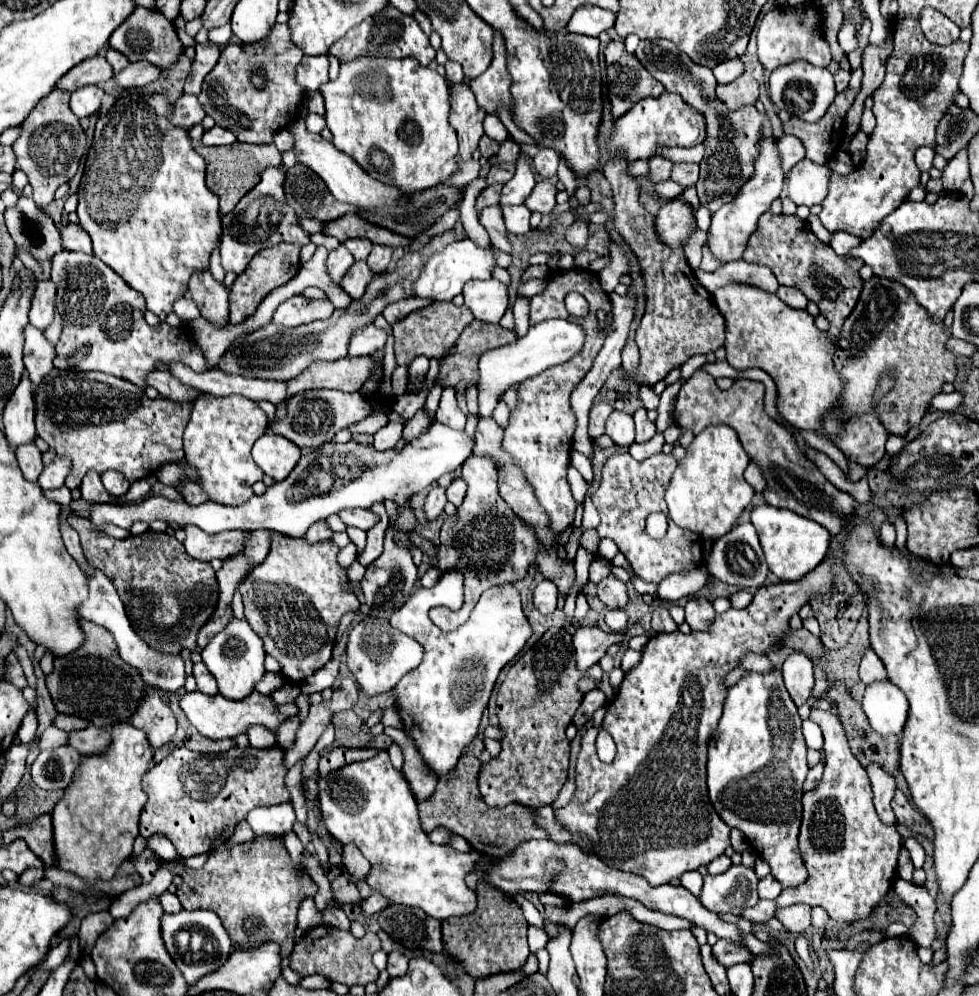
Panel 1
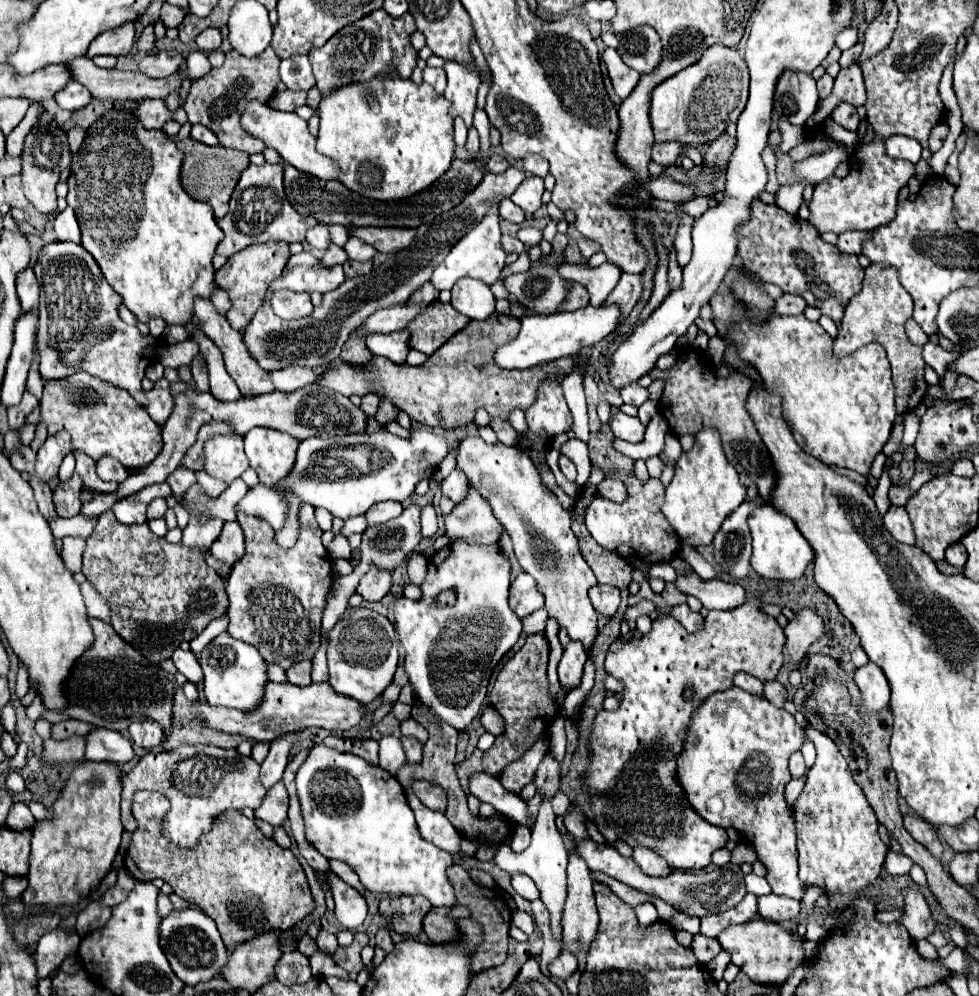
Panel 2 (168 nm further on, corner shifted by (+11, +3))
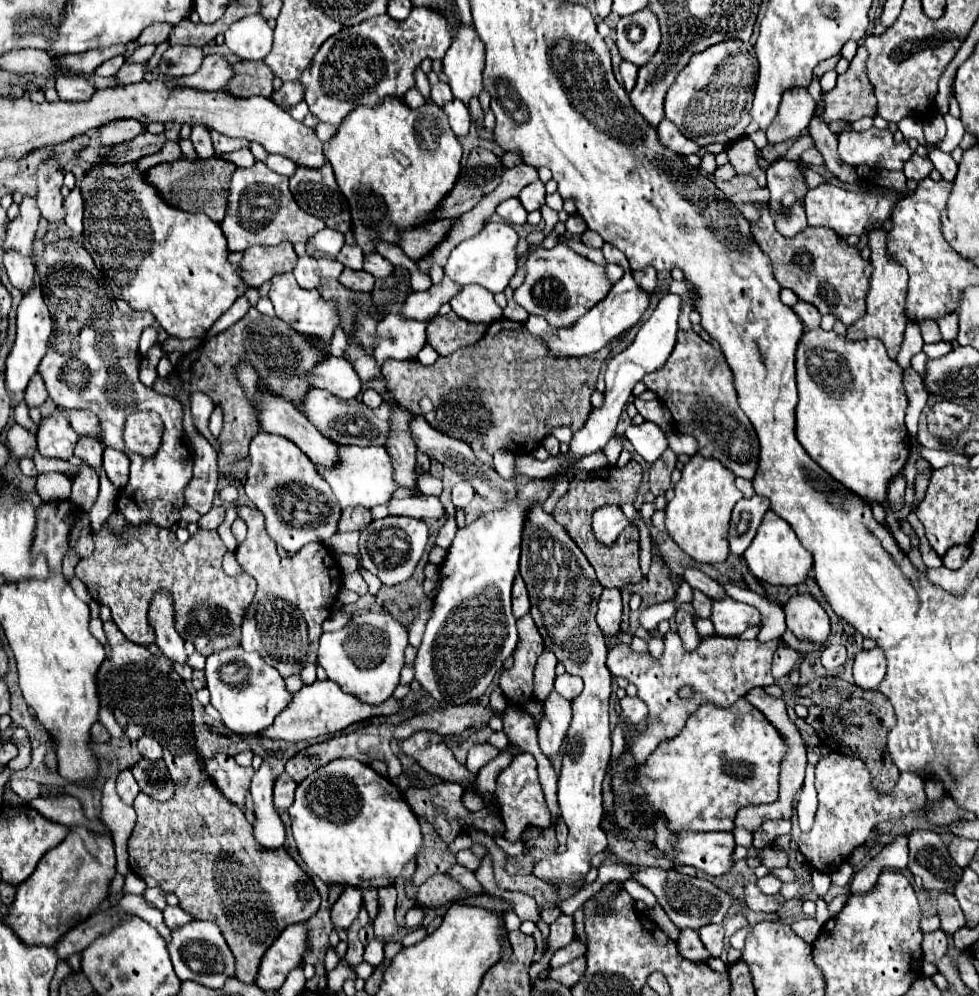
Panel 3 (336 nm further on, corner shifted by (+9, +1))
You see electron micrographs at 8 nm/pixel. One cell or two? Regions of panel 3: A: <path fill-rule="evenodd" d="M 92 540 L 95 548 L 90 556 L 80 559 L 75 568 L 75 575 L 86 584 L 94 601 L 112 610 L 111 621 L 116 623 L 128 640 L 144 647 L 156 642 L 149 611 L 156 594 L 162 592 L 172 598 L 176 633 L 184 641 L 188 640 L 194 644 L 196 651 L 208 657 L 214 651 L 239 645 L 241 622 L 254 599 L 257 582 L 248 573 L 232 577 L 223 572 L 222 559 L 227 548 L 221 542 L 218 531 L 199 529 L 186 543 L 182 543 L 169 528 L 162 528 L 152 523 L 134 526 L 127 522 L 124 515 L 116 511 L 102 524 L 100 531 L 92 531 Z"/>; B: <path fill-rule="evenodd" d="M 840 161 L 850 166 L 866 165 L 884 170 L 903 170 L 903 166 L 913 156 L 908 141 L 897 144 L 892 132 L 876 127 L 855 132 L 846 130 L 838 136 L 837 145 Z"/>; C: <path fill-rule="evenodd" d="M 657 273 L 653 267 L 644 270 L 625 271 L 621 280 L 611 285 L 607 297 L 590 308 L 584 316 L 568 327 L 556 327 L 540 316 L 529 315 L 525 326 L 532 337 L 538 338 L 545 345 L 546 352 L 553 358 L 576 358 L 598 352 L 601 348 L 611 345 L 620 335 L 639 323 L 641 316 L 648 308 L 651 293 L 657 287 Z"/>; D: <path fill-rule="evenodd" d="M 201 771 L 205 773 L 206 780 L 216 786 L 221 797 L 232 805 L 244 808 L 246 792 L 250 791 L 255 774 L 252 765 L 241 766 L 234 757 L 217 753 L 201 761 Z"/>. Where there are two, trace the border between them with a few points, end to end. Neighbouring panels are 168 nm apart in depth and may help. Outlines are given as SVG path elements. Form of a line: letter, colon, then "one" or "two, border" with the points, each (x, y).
A: one
B: one
C: two, border (632, 271), (632, 279), (649, 295)
D: one

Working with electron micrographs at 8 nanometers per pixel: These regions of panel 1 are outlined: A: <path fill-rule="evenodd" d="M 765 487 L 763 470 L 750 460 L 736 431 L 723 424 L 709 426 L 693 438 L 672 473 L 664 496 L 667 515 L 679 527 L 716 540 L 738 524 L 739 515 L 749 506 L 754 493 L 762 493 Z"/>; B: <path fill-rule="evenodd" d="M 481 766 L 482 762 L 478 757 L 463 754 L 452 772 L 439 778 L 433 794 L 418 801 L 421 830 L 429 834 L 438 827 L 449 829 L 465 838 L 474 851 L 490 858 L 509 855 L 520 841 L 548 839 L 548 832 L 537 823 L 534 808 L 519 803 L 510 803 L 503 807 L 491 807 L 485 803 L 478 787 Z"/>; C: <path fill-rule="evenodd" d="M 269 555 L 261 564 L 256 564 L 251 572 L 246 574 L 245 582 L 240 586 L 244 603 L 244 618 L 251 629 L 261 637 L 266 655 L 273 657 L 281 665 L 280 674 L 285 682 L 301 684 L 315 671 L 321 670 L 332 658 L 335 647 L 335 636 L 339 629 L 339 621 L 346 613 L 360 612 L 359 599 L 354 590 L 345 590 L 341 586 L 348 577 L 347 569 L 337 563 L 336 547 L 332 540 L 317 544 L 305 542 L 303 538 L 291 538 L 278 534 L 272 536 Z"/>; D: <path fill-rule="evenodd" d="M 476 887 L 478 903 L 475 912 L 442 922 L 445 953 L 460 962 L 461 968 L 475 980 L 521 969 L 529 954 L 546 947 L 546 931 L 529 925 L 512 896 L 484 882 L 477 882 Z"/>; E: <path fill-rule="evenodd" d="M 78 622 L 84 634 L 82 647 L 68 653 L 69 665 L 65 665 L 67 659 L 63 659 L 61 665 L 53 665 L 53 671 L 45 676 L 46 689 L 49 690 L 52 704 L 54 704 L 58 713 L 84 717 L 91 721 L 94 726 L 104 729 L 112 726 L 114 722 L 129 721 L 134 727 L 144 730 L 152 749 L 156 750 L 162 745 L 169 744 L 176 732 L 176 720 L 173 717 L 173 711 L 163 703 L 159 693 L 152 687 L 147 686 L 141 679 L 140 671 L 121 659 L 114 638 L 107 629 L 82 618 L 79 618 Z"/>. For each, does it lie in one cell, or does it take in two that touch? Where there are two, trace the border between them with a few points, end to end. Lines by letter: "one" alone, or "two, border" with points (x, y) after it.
A: two, border (750, 460), (743, 471), (743, 478), (756, 491)
B: one
C: one
D: two, border (529, 925), (527, 928), (527, 945), (530, 953)
E: two, border (147, 686), (143, 690), (143, 694), (129, 720)

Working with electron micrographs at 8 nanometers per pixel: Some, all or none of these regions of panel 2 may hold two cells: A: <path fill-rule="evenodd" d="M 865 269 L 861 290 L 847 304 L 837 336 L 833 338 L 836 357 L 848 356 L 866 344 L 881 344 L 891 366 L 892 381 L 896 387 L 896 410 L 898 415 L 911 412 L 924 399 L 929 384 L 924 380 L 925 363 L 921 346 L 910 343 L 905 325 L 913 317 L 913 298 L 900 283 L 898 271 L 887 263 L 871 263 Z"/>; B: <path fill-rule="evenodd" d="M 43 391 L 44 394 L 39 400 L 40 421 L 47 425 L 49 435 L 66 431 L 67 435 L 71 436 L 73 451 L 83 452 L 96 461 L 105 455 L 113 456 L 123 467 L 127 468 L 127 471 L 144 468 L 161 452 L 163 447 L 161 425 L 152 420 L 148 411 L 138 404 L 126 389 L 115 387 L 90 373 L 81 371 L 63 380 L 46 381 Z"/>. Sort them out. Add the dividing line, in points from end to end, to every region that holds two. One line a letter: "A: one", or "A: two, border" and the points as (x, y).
A: one
B: one

